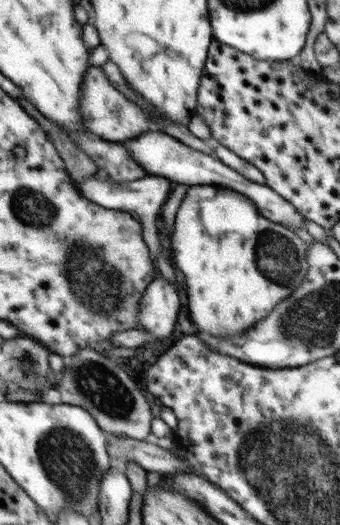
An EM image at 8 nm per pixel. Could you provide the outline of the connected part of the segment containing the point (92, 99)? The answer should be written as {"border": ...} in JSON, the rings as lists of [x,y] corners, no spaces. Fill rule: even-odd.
{"border":[[[89,67],[81,90],[82,125],[93,138],[125,143],[152,129],[150,116],[139,105],[113,87],[113,84],[109,82],[109,76],[105,76],[105,72],[99,67]]]}

